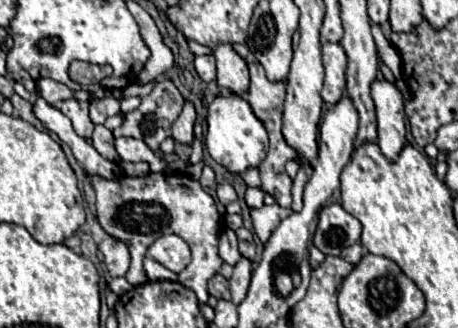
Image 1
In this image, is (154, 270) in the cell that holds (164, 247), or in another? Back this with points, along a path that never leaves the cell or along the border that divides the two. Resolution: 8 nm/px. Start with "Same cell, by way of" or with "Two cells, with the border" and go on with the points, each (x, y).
Two cells, with the border (147, 256), (158, 261), (166, 269), (178, 274)

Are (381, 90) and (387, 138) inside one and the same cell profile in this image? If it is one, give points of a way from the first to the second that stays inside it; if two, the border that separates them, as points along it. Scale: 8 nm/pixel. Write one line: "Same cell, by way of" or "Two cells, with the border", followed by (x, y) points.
Same cell, by way of (384, 114)

